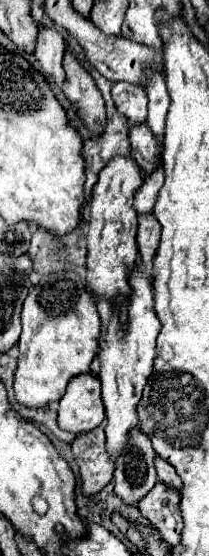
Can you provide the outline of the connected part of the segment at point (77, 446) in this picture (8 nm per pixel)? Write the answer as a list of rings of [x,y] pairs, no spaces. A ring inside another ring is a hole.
[[[98,427],[98,431],[78,435],[72,443],[72,455],[80,467],[82,493],[86,497],[100,493],[110,483],[116,469],[112,457],[106,453],[104,429]]]

